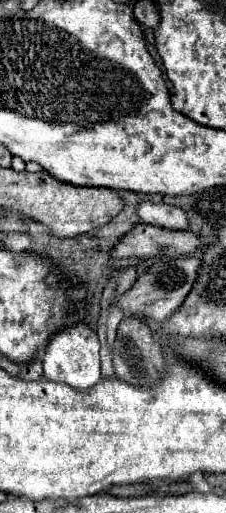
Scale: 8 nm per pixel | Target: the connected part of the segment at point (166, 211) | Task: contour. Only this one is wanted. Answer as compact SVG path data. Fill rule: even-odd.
M144 200L138 206L138 216L146 222L146 224L154 224L154 226L162 226L162 228L170 228L170 230L188 230L188 218L186 214L170 204L158 202L158 200Z

